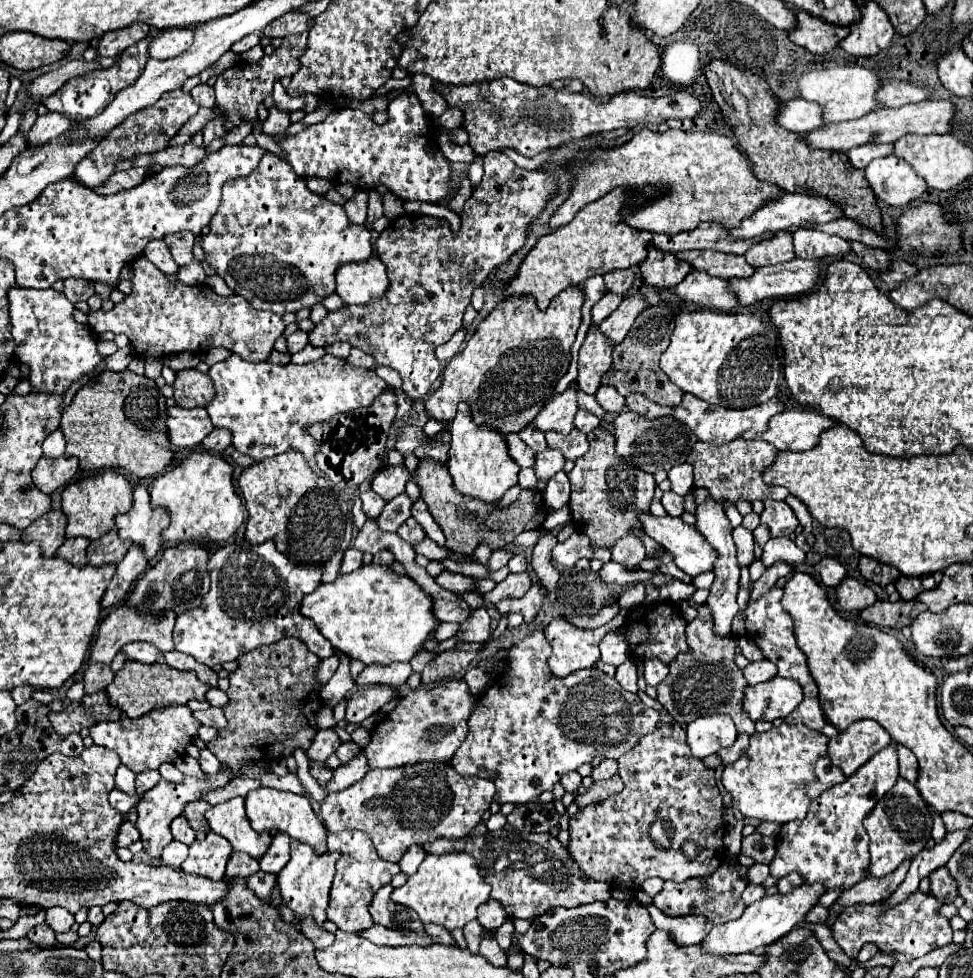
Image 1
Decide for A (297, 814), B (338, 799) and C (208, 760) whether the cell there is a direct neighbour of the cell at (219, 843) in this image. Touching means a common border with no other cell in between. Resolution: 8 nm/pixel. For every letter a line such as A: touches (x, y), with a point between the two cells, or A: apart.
A: apart
B: apart
C: apart

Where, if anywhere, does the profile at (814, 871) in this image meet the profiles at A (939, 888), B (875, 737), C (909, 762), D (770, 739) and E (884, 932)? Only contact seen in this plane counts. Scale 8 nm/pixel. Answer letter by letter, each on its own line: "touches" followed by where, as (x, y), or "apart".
A: apart
B: touches (868, 759)
C: touches (897, 760)
D: touches (812, 800)
E: apart

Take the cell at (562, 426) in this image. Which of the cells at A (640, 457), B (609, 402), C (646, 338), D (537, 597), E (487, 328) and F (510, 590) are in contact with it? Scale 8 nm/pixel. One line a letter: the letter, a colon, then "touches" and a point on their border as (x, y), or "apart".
A: apart
B: apart
C: apart
D: apart
E: touches (542, 408)
F: apart

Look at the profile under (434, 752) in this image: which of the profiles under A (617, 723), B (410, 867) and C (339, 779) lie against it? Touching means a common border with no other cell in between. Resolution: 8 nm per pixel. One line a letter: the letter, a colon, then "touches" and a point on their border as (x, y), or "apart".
A: touches (468, 730)
B: apart
C: touches (367, 759)

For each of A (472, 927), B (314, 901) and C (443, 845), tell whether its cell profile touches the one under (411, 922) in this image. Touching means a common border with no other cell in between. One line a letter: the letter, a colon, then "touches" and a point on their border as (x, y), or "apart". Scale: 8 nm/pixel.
A: apart
B: apart
C: apart

